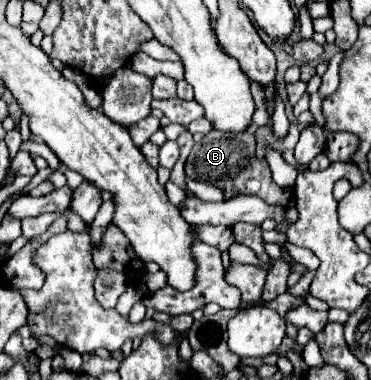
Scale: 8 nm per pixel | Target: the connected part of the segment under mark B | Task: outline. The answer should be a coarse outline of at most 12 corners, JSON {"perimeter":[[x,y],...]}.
{"perimeter":[[252,82],[254,124],[244,134],[208,132],[184,172],[226,192],[293,206],[254,150],[270,124],[266,94]]}

